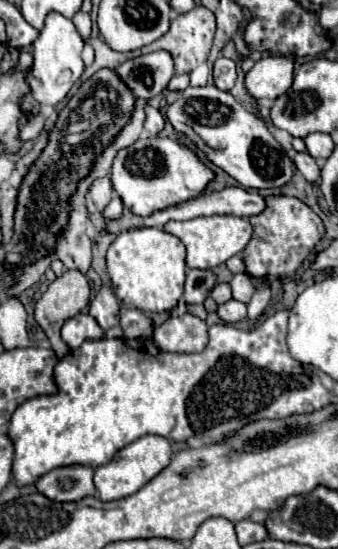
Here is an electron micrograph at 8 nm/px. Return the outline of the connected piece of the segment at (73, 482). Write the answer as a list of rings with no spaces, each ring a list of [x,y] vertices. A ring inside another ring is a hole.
[[[86,465],[60,467],[40,477],[36,489],[52,501],[78,501],[96,495],[92,473],[92,467]]]

